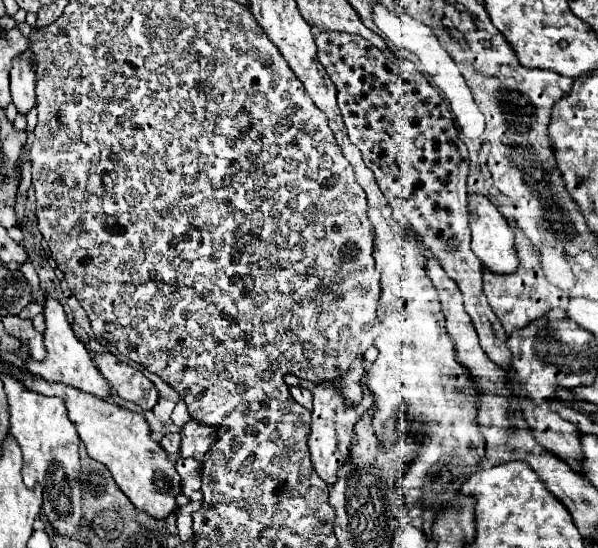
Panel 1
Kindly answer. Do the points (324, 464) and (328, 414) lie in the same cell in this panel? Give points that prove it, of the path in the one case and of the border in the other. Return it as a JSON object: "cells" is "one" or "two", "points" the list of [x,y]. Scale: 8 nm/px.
{"cells":"one","points":[[328,431]]}

